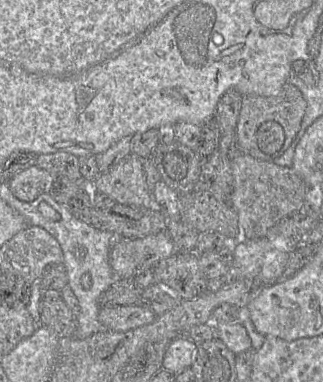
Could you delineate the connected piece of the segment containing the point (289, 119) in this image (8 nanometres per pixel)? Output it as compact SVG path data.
M289 82L275 96L243 95L236 126L242 153L269 162L279 158L297 136L306 110L307 102L303 94Z

